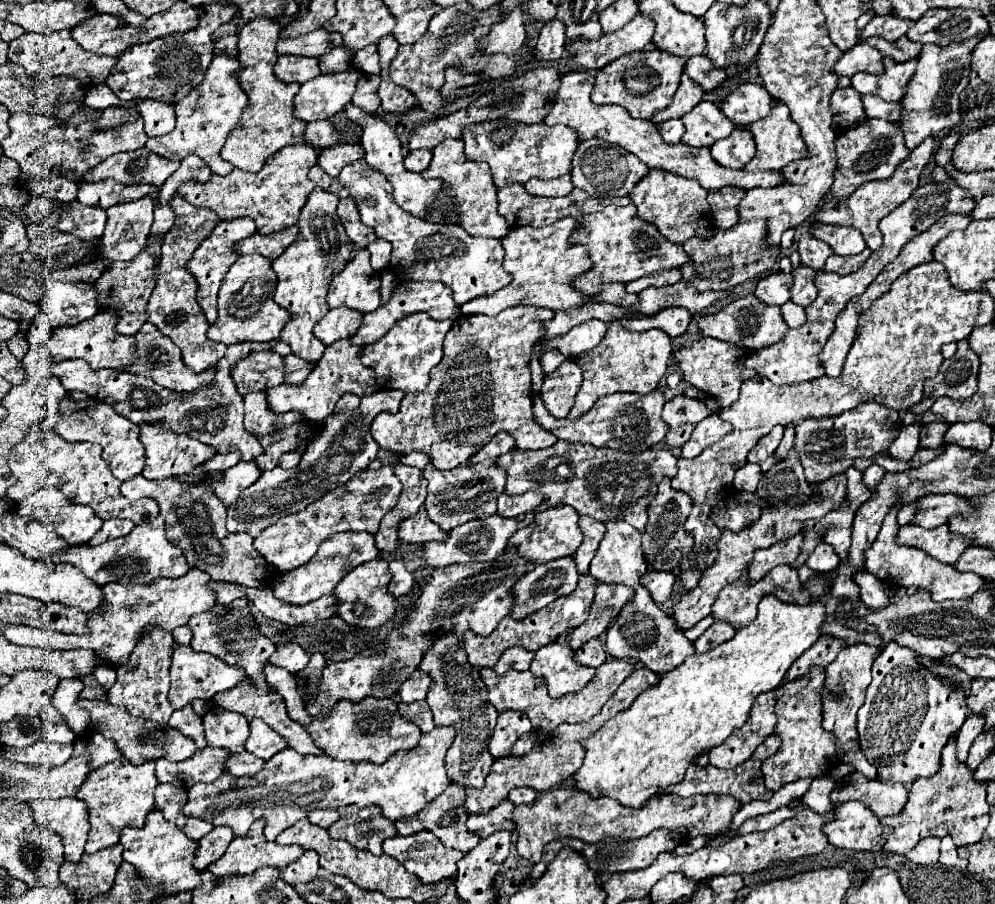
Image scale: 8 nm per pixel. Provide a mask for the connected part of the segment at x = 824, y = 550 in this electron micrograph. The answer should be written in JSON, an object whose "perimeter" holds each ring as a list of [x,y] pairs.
{"perimeter":[[[819,543],[817,547],[815,547],[815,551],[813,551],[813,555],[807,559],[807,567],[811,567],[813,571],[817,571],[817,573],[831,573],[831,571],[835,571],[837,569],[837,559],[839,559],[839,555],[833,551],[833,547],[831,545],[827,545],[827,543]]]}

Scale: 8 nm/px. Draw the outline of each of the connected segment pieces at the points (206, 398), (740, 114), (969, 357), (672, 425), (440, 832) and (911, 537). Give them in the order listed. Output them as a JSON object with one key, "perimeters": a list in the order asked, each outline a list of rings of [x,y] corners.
{"perimeters":[[[[277,341],[273,343],[237,343],[233,347],[227,347],[227,355],[217,363],[217,387],[203,387],[201,391],[195,391],[193,395],[181,395],[169,389],[163,389],[161,385],[155,385],[147,377],[137,377],[133,373],[117,373],[117,371],[105,371],[105,369],[91,369],[87,361],[81,359],[53,359],[49,371],[59,377],[61,385],[67,391],[81,391],[87,397],[99,399],[103,403],[109,403],[117,415],[129,419],[135,425],[141,423],[163,423],[169,431],[189,435],[201,443],[207,443],[215,447],[219,453],[229,451],[241,451],[245,461],[253,461],[263,453],[261,443],[255,435],[247,433],[243,427],[243,397],[237,393],[235,383],[231,379],[231,367],[237,363],[237,359],[243,359],[245,355],[261,349],[273,349]]],[[[757,83],[739,85],[719,103],[723,115],[727,115],[733,123],[745,123],[745,125],[765,117],[769,107],[771,107],[771,95],[765,91],[763,85]]],[[[963,339],[957,343],[957,353],[951,357],[951,359],[945,359],[937,377],[935,379],[929,379],[925,383],[925,399],[917,405],[917,407],[911,407],[913,413],[921,415],[925,413],[927,409],[931,409],[931,405],[939,399],[939,397],[951,397],[951,399],[967,399],[971,397],[975,391],[977,391],[977,375],[979,375],[979,357],[977,353],[969,347],[969,341]]],[[[673,395],[663,407],[663,421],[669,425],[667,445],[681,447],[689,441],[691,431],[699,421],[703,421],[711,411],[699,399],[689,399],[687,395]]],[[[449,785],[447,791],[443,791],[433,803],[429,803],[419,815],[411,817],[411,819],[399,819],[395,825],[397,825],[397,833],[399,835],[413,835],[421,829],[427,829],[431,831],[433,835],[437,835],[445,847],[453,847],[453,849],[459,849],[463,853],[469,853],[473,847],[477,847],[479,843],[479,837],[469,833],[467,827],[465,827],[465,821],[467,821],[467,815],[465,815],[465,809],[463,809],[463,803],[465,803],[465,789],[463,787],[457,787],[457,785]]],[[[905,525],[897,533],[899,545],[917,547],[931,557],[939,559],[941,563],[953,565],[967,547],[971,547],[971,541],[963,535],[955,535],[949,531],[947,525],[939,525],[935,529],[923,529],[923,527],[911,527]]]]}

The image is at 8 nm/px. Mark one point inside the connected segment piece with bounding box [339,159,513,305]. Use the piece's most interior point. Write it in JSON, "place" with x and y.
{"place":[472,266]}

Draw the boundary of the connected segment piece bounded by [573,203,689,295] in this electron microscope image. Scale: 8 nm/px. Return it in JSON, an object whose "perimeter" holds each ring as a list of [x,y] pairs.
{"perimeter":[[[633,203],[627,207],[609,205],[603,211],[583,215],[577,221],[579,229],[573,233],[573,241],[585,245],[589,249],[589,257],[593,259],[593,269],[575,281],[575,287],[581,293],[595,295],[605,283],[629,283],[633,279],[641,279],[647,273],[689,263],[689,255],[683,251],[683,245],[665,241],[665,237],[657,231],[657,227],[653,227],[653,223],[645,223],[637,217],[637,207]]]}

